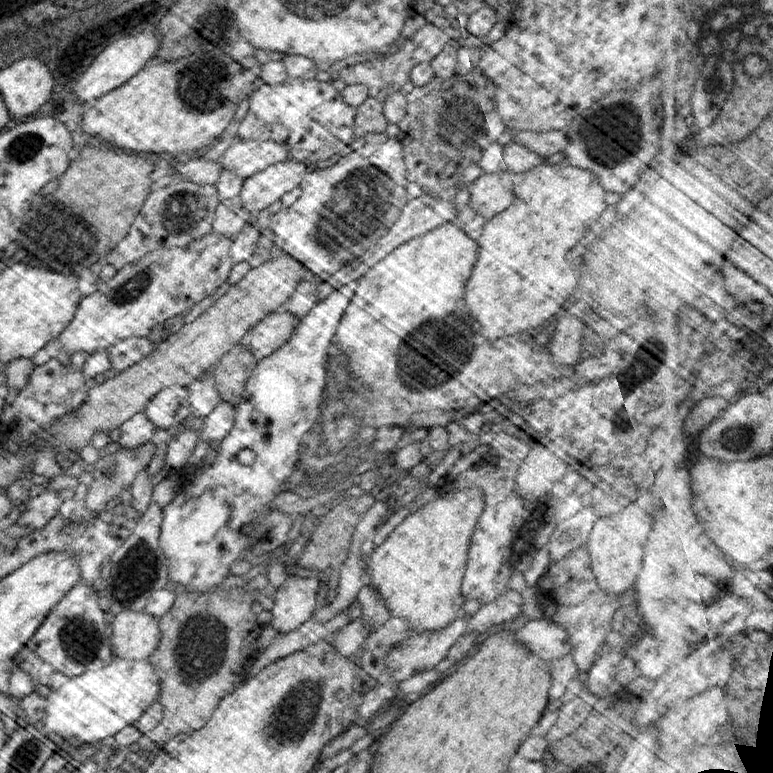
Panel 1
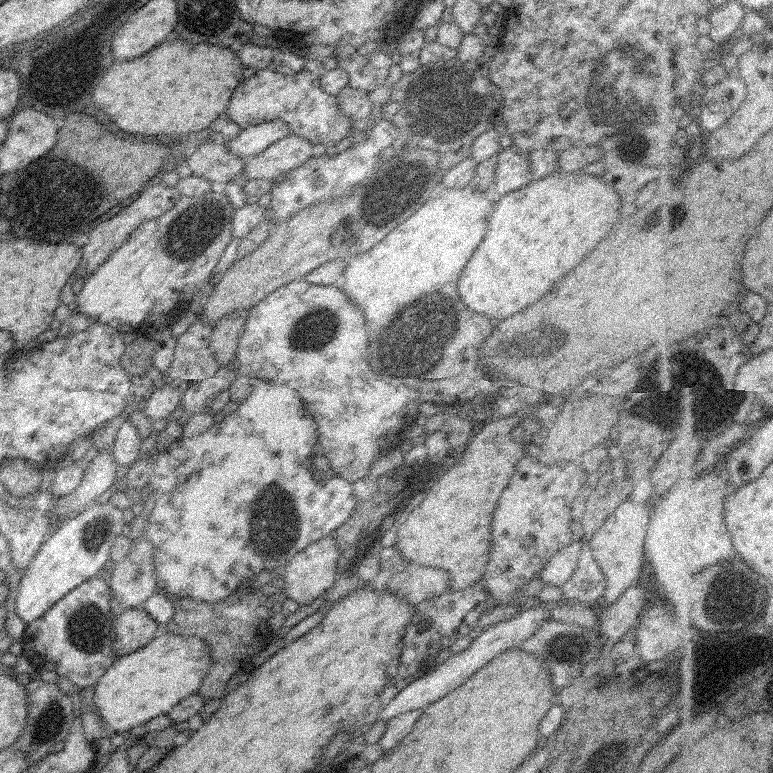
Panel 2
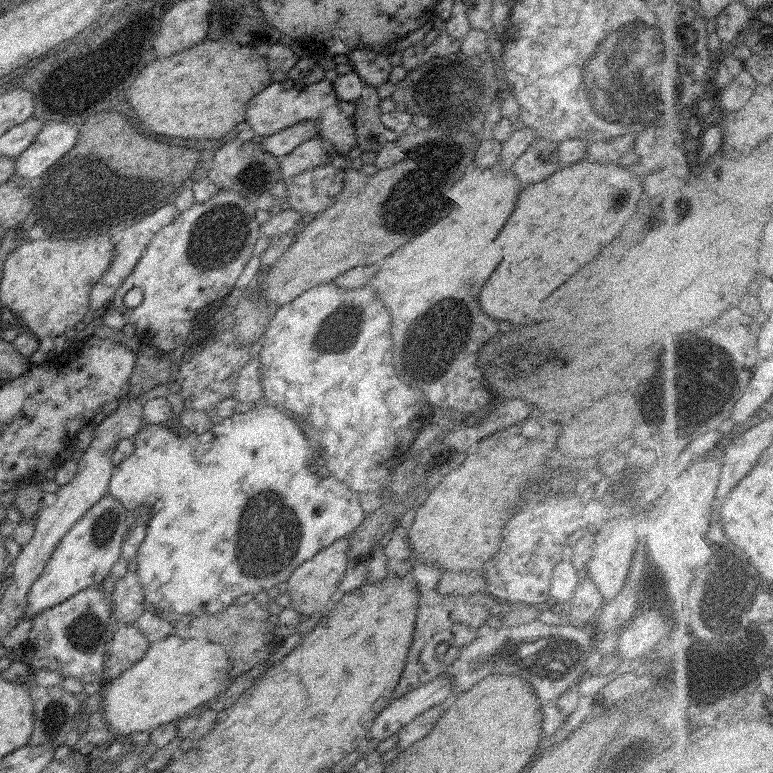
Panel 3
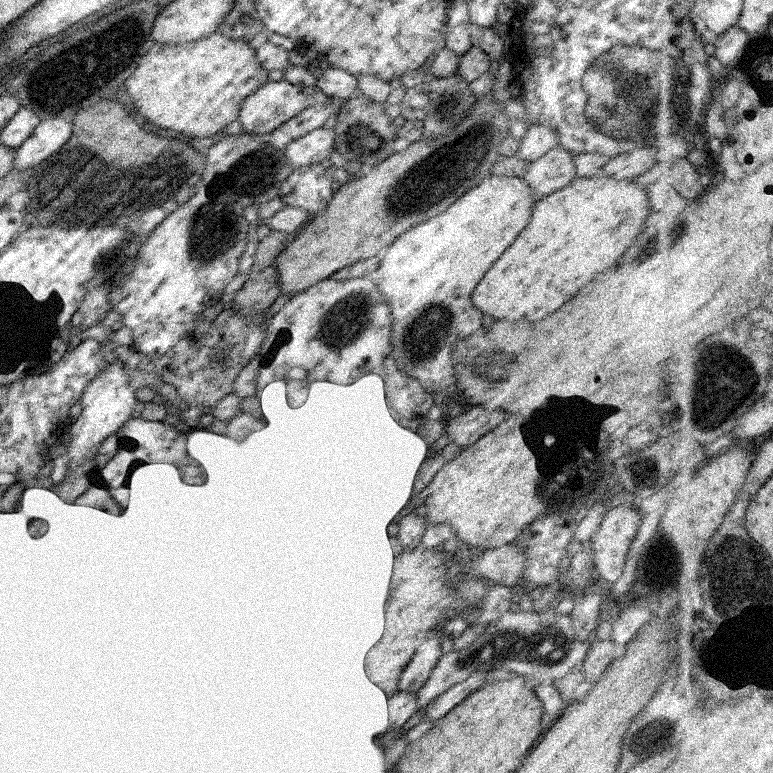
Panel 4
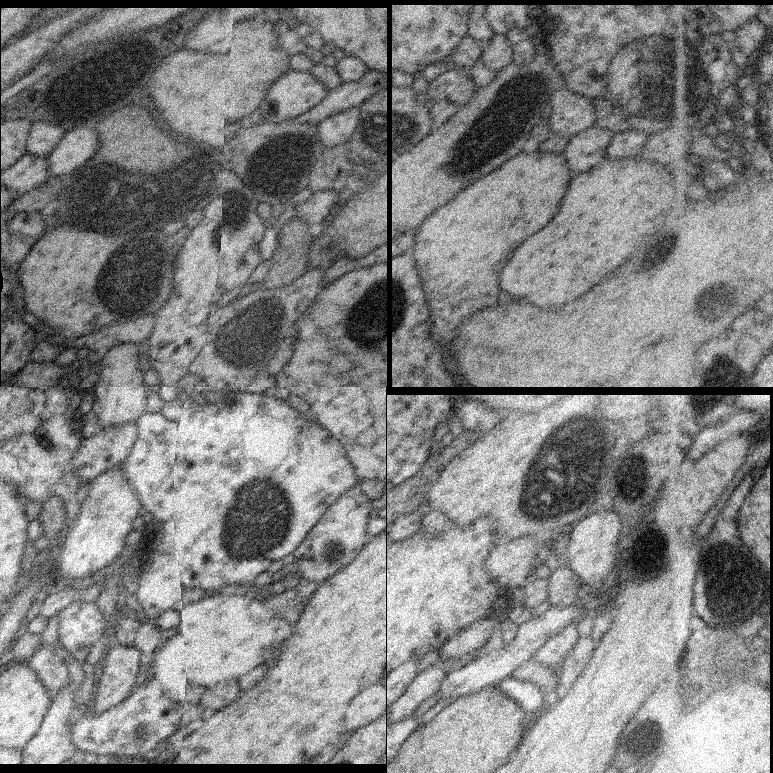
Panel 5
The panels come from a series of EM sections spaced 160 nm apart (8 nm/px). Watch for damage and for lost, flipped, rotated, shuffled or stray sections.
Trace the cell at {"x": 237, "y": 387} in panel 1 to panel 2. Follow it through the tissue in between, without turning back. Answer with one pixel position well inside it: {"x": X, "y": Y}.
{"x": 225, "y": 336}

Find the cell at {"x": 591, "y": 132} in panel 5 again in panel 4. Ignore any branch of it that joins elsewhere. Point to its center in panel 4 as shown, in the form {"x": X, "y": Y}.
{"x": 557, "y": 169}

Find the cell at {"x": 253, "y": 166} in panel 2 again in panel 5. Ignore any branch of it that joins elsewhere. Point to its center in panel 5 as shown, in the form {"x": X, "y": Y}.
{"x": 338, "y": 130}

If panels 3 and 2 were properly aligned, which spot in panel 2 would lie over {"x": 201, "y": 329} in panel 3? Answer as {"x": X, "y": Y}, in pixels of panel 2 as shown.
{"x": 184, "y": 321}

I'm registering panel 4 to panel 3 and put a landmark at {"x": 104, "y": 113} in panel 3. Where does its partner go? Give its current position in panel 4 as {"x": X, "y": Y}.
{"x": 87, "y": 112}

